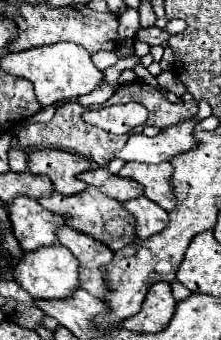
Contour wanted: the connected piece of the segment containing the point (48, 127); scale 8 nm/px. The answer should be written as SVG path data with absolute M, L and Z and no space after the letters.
M67 101L61 103L53 115L53 119L49 123L23 123L19 127L19 145L21 147L51 147L51 149L63 149L63 151L73 151L79 153L81 157L95 161L99 167L107 167L109 161L113 159L113 155L117 151L123 149L125 141L129 135L111 135L103 129L91 127L87 125L81 115L83 115L85 107L81 107L77 101Z

